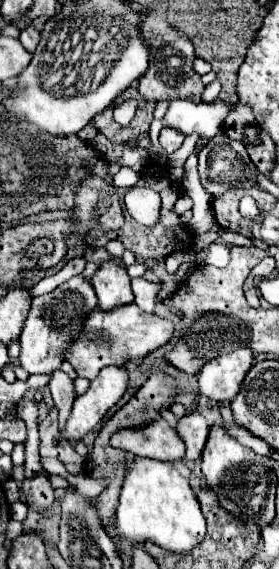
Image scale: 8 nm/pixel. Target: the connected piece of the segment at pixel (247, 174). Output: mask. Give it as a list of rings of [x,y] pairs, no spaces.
[[[226,134],[214,136],[198,154],[202,186],[208,194],[218,196],[230,188],[256,186],[256,166],[246,148]]]

